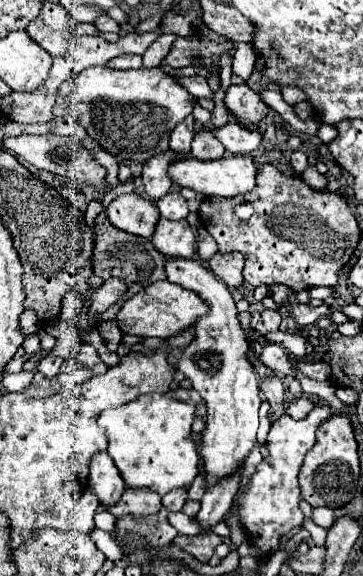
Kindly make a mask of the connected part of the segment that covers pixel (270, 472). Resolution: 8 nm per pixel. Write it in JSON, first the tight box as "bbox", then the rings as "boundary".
{"bbox":[232,406,332,556],"boundary":[[[316,406],[304,420],[294,420],[290,416],[282,416],[282,420],[276,420],[266,436],[266,448],[268,458],[264,458],[256,472],[252,474],[244,496],[234,500],[232,510],[238,512],[240,522],[246,526],[246,530],[252,534],[250,542],[262,550],[262,554],[270,556],[278,550],[280,536],[290,532],[294,526],[302,524],[302,510],[298,508],[300,498],[300,486],[298,486],[298,470],[300,470],[300,458],[314,446],[314,436],[318,426],[332,416],[330,406]]]}

